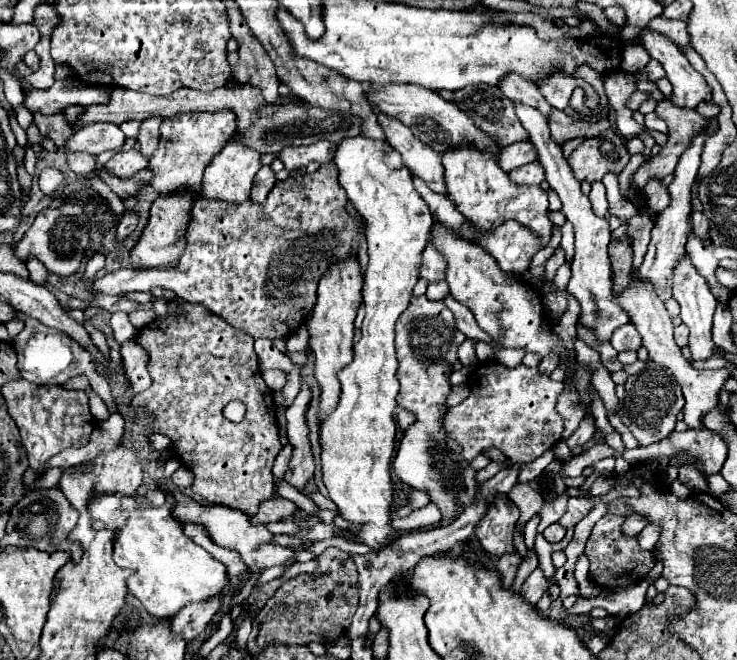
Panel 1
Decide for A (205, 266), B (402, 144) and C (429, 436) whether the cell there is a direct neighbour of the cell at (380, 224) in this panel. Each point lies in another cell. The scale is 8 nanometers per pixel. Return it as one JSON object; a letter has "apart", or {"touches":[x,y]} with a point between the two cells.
{"A":{"touches":[339,182]},"B":{"touches":[401,158]},"C":{"touches":[395,352]}}

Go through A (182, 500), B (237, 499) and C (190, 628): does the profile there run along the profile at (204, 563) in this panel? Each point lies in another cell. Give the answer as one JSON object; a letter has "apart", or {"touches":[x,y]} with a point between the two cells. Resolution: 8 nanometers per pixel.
{"A":{"touches":[174,516]},"B":"apart","C":{"touches":[197,602]}}

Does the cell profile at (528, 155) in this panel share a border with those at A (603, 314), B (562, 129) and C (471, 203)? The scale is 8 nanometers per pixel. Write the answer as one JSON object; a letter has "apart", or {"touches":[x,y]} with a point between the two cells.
{"A":{"touches":[534,147]},"B":"apart","C":{"touches":[500,166]}}

